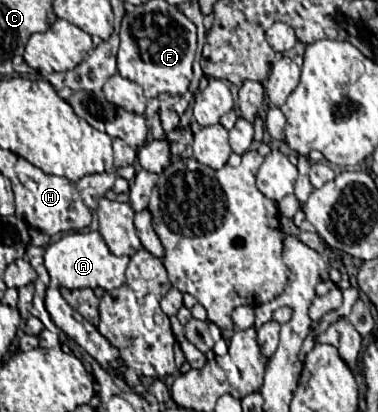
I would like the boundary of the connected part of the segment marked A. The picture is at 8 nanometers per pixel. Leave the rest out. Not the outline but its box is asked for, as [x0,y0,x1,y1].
[45,231,129,291]

